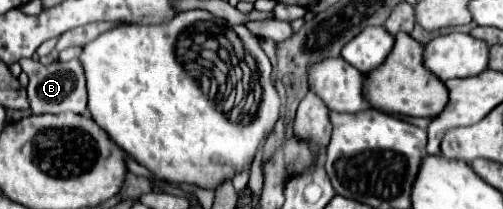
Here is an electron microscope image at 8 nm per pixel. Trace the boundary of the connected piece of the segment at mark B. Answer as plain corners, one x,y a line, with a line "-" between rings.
22,59
18,61
22,71
28,73
30,83
28,83
28,101
30,101
30,109
34,115
42,115
42,113
78,113
78,115
86,115
88,107
86,107
86,77
84,77
84,69
80,59
72,59
68,63
54,63
54,65
42,65
40,61
32,61
32,59

